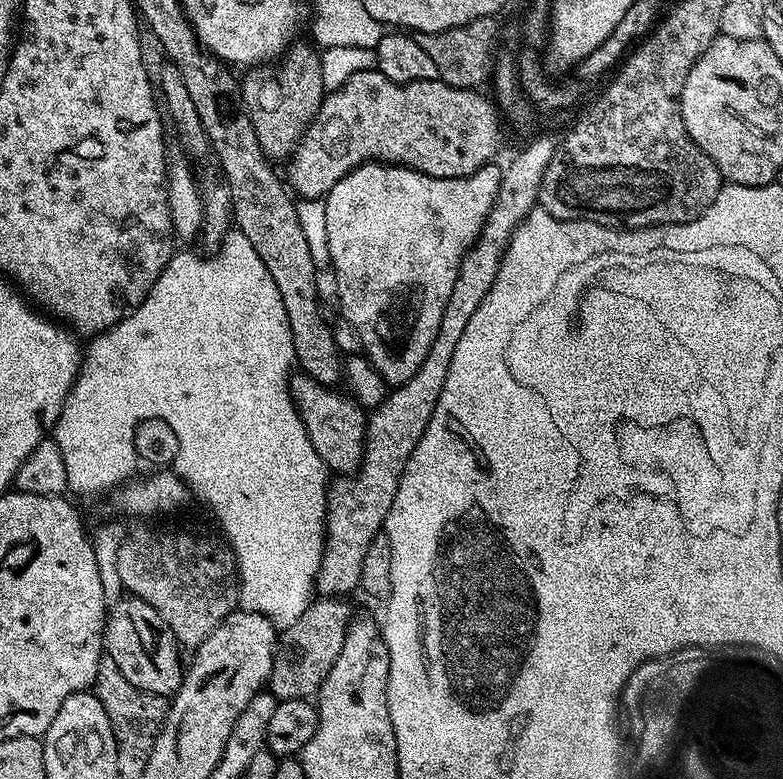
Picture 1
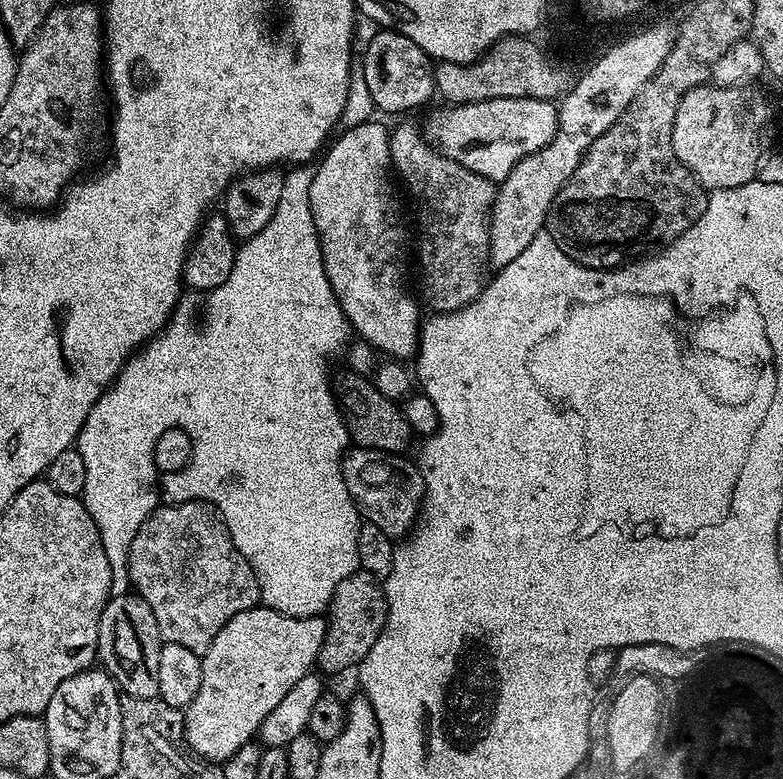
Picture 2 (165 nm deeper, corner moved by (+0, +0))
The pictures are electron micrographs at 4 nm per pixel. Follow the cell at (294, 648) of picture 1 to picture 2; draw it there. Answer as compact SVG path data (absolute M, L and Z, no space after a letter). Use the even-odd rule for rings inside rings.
M363 570L356 571L348 578L343 578L334 590L332 600L326 609L328 629L324 635L318 668L324 672L344 672L347 668L355 669L370 654L370 646L378 642L388 620L388 599L377 577Z

